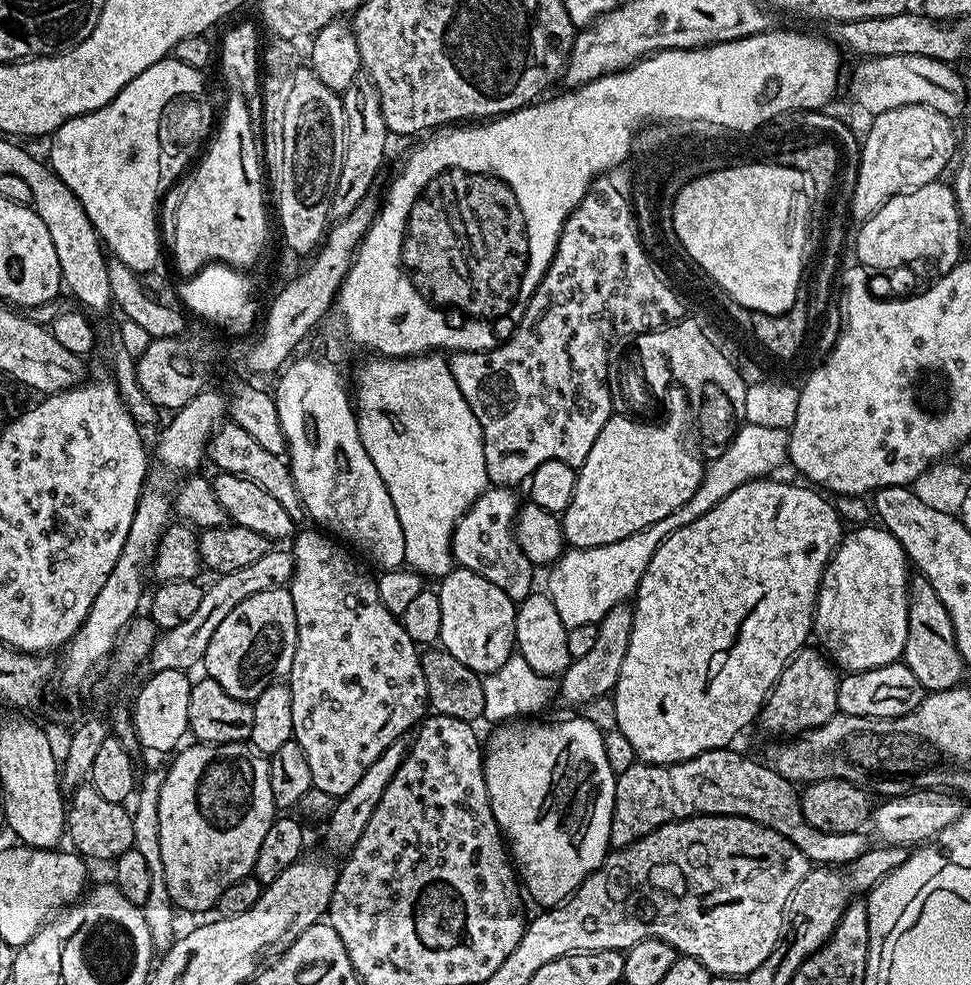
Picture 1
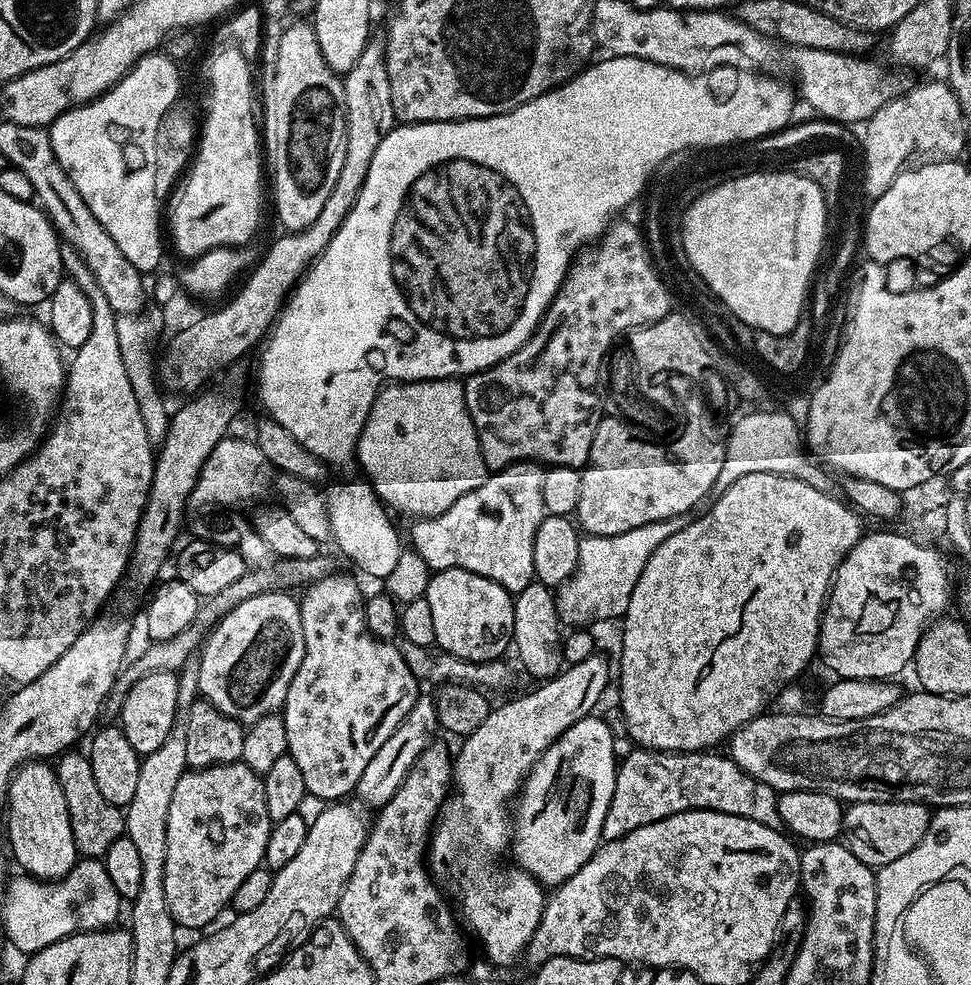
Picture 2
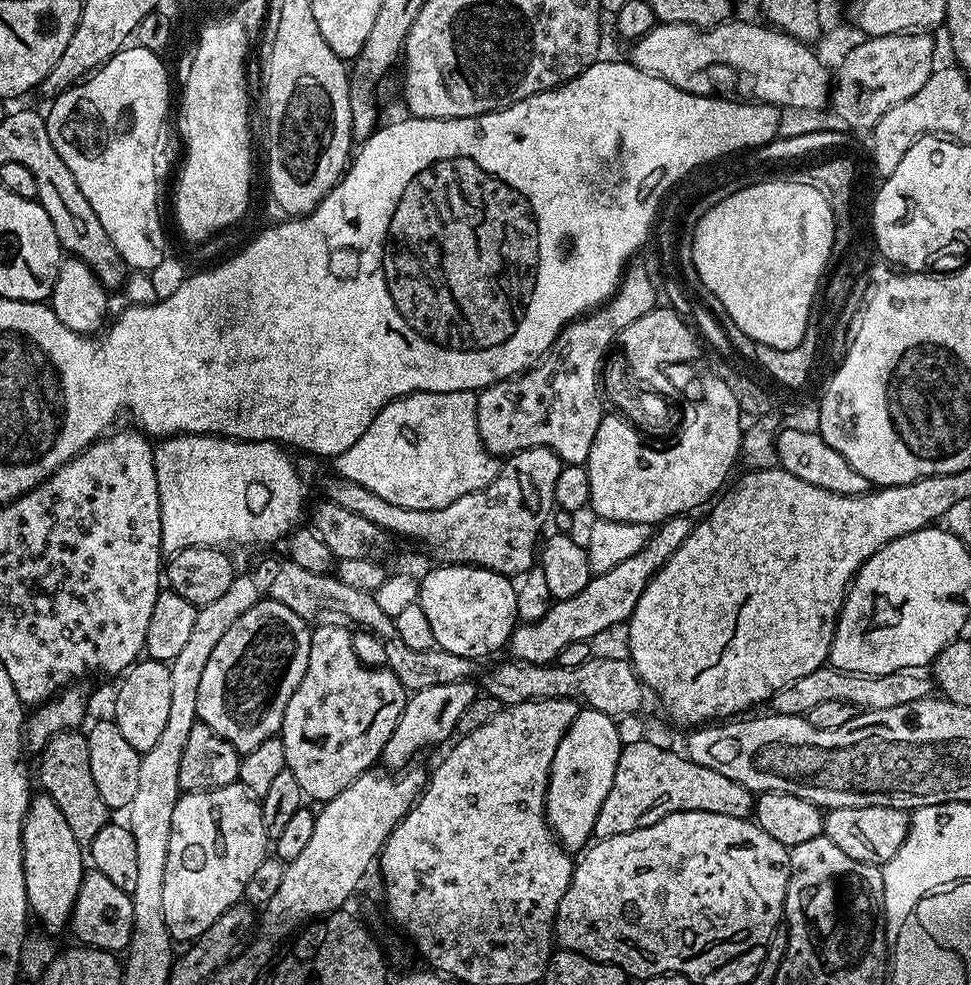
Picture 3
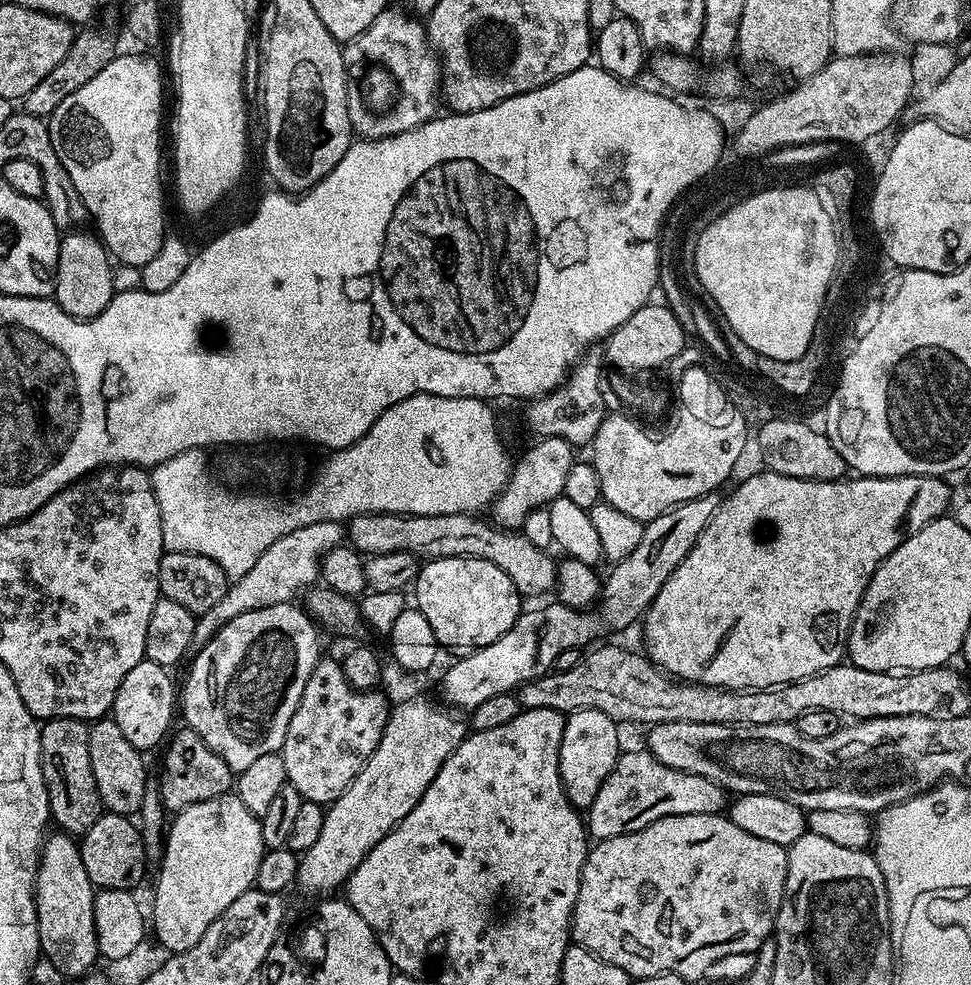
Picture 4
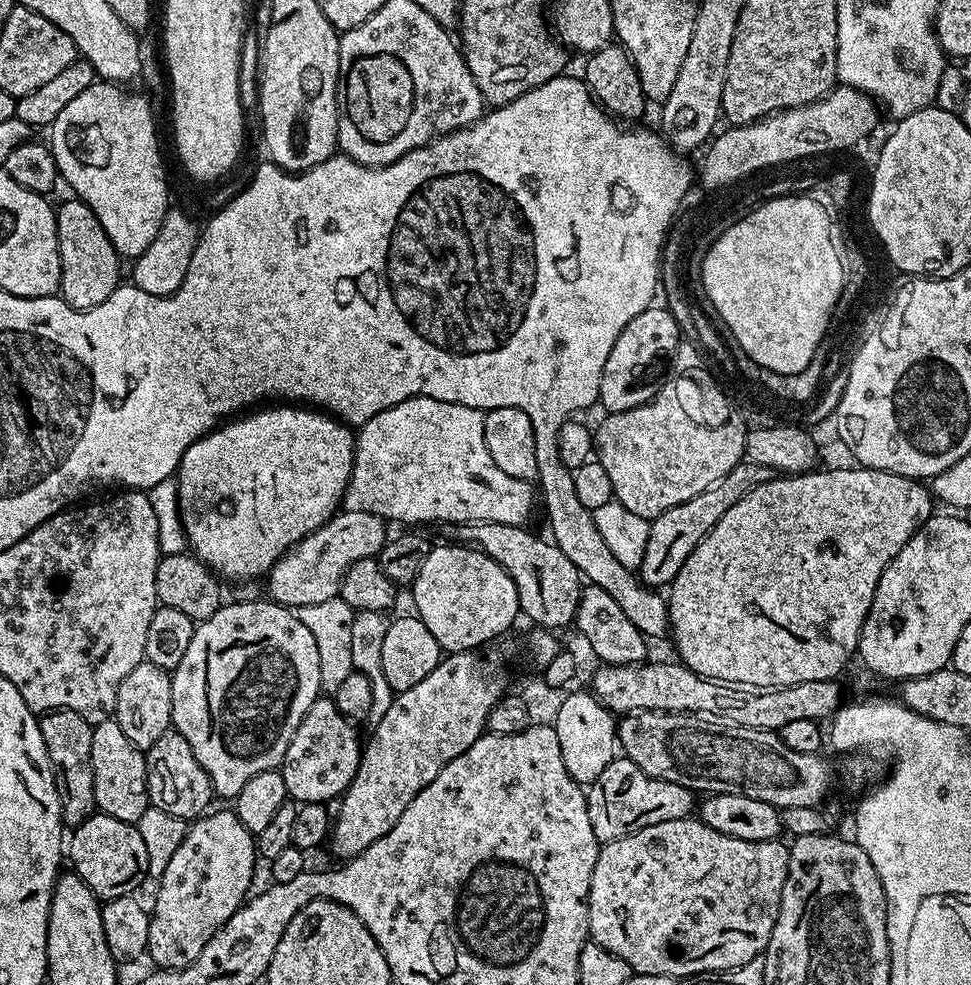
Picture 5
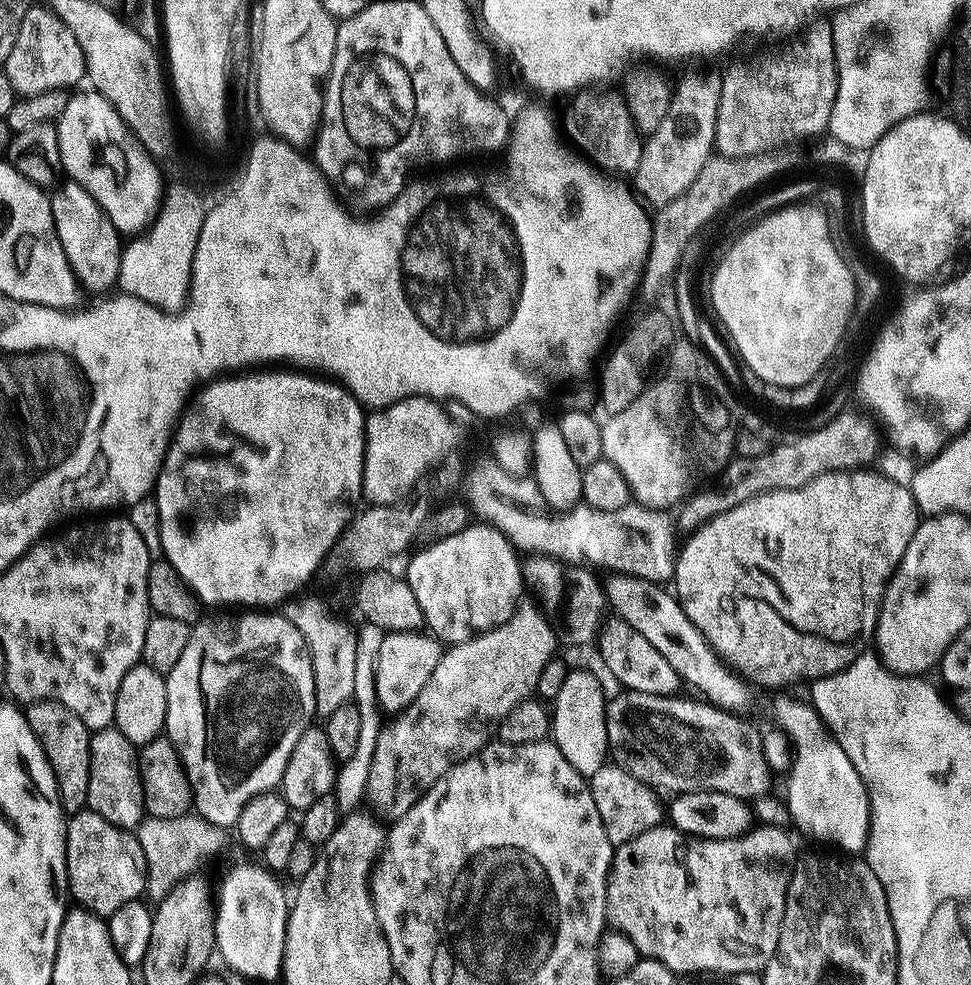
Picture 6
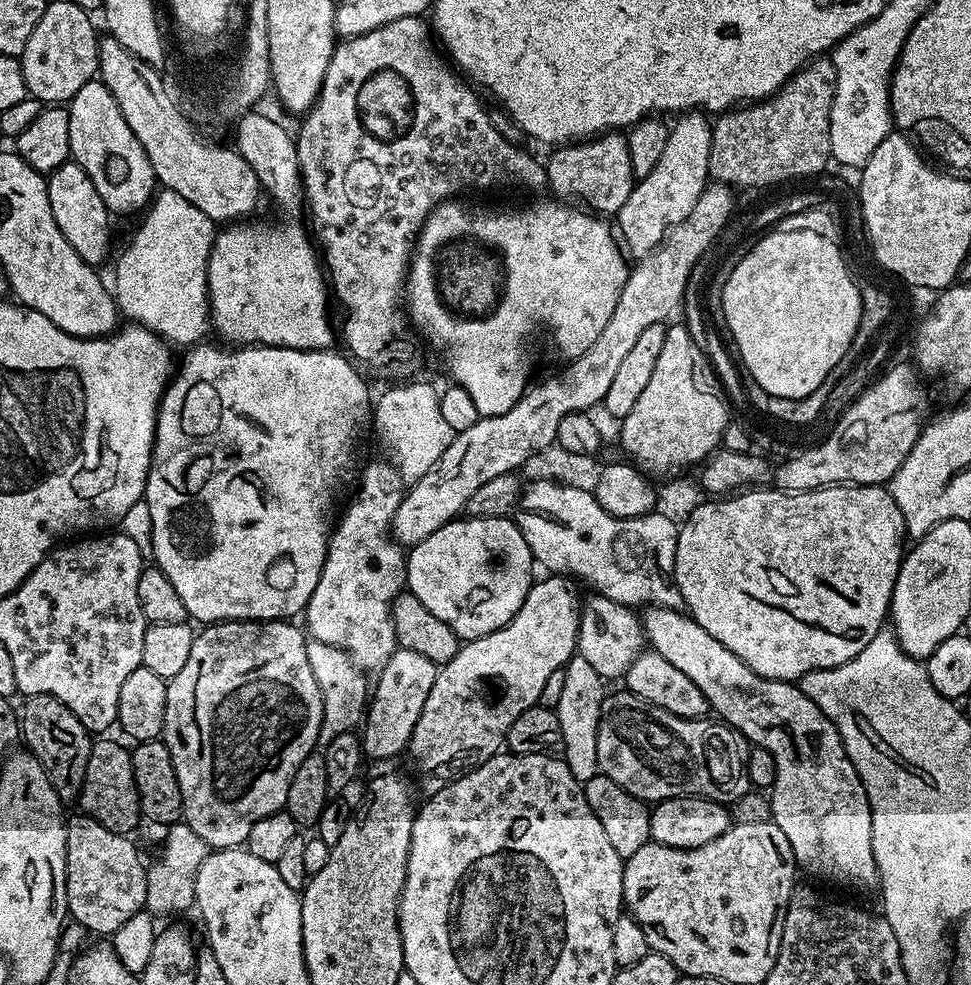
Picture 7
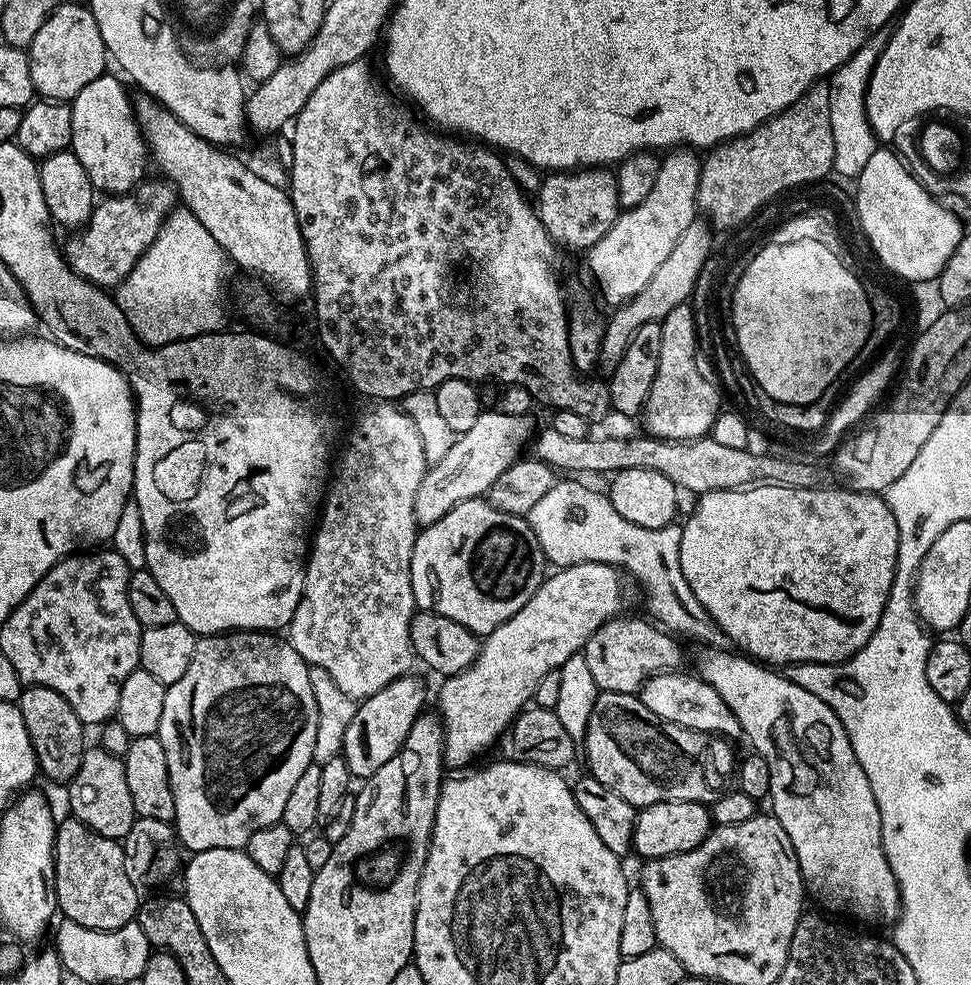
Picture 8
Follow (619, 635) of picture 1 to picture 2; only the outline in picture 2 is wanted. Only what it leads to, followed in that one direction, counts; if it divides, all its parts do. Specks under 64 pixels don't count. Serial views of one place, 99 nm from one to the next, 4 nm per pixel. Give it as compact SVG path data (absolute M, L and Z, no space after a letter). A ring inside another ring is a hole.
M603 654L586 658L586 662L569 664L551 679L537 683L533 692L525 696L516 696L505 704L489 711L486 722L478 726L469 736L463 737L460 753L454 756L452 783L454 791L444 801L438 812L438 819L430 835L430 868L437 877L445 876L452 883L452 892L460 903L463 923L476 931L484 952L496 964L512 964L525 955L529 942L538 930L538 924L544 913L546 892L539 880L519 866L512 868L484 868L491 860L507 853L514 835L514 820L510 815L510 805L517 799L524 787L528 771L542 758L549 748L574 722L584 720L597 711L596 703L604 696L608 688L608 660Z

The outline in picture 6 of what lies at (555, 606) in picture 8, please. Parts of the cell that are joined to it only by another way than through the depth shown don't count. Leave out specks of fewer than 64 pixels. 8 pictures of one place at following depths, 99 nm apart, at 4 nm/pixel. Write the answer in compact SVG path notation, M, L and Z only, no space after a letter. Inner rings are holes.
M521 602L506 622L472 640L451 645L441 655L438 666L434 666L434 674L430 674L430 682L422 686L418 698L414 698L406 710L395 713L389 719L392 721L389 724L387 721L378 734L365 792L367 807L377 817L388 822L400 820L402 814L410 810L410 806L417 804L420 797L431 790L438 778L445 776L455 764L470 758L489 743L491 736L488 735L491 732L493 735L502 718L506 718L506 714L510 714L518 702L529 699L535 693L542 666L546 666L546 662L557 655L556 632L547 619L551 620L539 603Z

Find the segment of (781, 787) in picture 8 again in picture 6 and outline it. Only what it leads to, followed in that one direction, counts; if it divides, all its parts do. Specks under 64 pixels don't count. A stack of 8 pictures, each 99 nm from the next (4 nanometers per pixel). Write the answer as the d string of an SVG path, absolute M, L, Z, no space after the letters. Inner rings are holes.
M612 574L603 581L604 595L609 609L620 619L630 622L670 666L679 674L681 681L692 688L697 688L699 695L709 704L714 704L725 712L743 713L743 708L748 708L752 704L752 692L747 680L743 676L737 676L731 671L727 664L717 656L706 638L686 618L682 610L680 601L676 599L667 587L659 583L643 580L637 576L622 576ZM752 691L752 692L751 692ZM780 694L772 704L772 716L775 727L781 728L792 741L794 763L786 773L788 785L782 791L782 799L788 805L788 813L792 819L791 827L797 828L804 836L813 836L824 844L833 844L844 854L860 854L868 847L869 806L868 787L862 782L858 770L854 770L854 762L846 758L846 750L842 750L839 742L832 737L828 725L817 714L811 703L795 700L792 696Z

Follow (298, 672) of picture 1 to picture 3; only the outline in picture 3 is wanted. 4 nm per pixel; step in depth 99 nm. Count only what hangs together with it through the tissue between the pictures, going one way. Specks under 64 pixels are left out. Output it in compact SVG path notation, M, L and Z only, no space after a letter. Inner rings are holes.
M324 624L321 628L318 628L318 626L312 628L310 658L306 662L306 674L302 674L302 682L298 682L298 690L294 690L290 702L286 702L286 714L278 733L278 738L286 750L284 767L290 770L290 774L294 774L294 779L298 782L301 793L307 799L309 796L312 800L320 800L319 802L333 800L335 796L342 794L342 790L346 790L346 786L350 786L350 782L354 782L354 778L358 778L362 773L369 771L375 765L372 763L375 760L377 763L383 757L386 742L390 738L390 734L394 734L394 726L398 726L398 718L402 714L409 697L409 693L405 691L402 682L398 680L391 668L388 666L368 667L359 660L352 645L352 638L353 633L351 631L347 632L340 624Z

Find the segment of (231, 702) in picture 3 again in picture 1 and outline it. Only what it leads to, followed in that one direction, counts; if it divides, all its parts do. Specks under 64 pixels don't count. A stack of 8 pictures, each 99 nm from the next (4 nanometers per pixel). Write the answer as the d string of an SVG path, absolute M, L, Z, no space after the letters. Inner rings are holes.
M287 587L250 594L214 630L202 661L207 679L218 682L230 698L256 700L271 684L283 681L292 669L296 649L296 615L291 591Z

